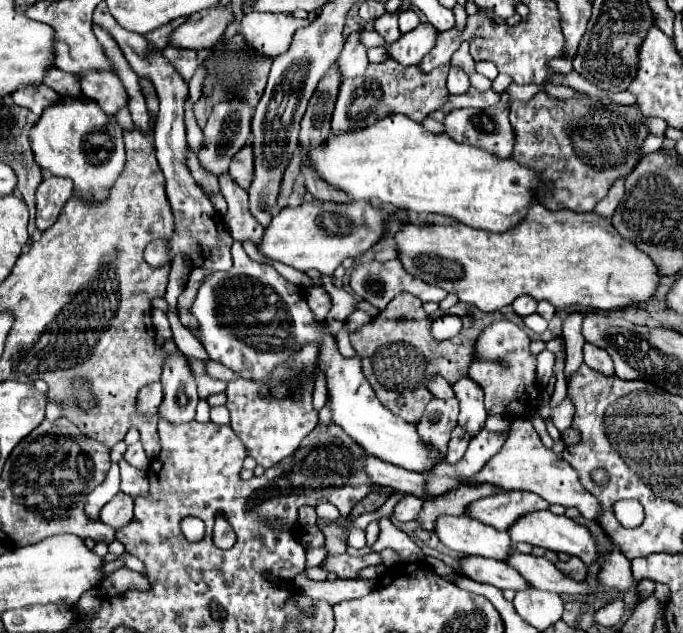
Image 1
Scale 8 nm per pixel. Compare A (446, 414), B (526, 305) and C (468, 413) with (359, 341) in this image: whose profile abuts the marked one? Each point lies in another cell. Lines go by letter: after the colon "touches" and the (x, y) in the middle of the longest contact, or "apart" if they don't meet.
A: touches (424, 410)
B: touches (513, 310)
C: touches (459, 379)

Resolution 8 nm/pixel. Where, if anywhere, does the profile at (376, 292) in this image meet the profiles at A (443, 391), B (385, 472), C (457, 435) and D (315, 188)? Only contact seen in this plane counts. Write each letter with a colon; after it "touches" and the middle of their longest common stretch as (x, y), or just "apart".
A: apart
B: apart
C: apart
D: apart

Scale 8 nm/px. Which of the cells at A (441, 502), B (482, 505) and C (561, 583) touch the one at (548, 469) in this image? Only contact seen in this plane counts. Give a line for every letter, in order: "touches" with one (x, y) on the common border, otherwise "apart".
A: touches (488, 483)
B: touches (528, 491)
C: apart

